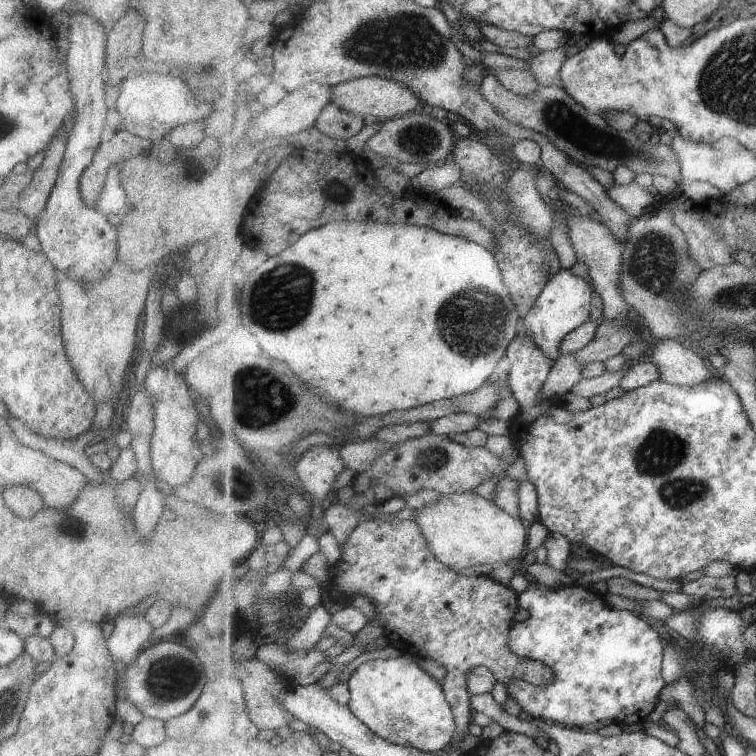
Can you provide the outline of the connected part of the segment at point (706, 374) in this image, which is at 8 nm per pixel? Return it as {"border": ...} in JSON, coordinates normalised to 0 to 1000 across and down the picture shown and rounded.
{"border":[[[876,447],[862,458],[865,478],[874,489],[874,503],[902,511],[918,511],[946,499],[935,479],[902,448]]]}

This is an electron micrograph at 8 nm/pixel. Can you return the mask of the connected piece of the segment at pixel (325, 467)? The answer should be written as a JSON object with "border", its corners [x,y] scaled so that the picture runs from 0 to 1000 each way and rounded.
{"border":[[[413,590],[394,607],[392,635],[394,640],[402,640],[398,646],[409,652],[411,661],[427,665],[458,618],[448,590]]]}

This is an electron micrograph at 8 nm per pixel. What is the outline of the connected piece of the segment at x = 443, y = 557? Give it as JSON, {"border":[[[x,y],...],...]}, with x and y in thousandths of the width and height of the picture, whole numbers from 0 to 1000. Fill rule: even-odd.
{"border":[[[632,652],[586,655],[578,665],[550,675],[548,689],[558,697],[578,738],[604,755],[635,746],[685,746],[697,729],[700,693]]]}

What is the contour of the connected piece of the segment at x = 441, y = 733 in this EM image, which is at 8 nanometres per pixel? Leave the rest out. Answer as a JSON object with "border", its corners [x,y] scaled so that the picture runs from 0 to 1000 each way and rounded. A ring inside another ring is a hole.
{"border":[[[532,865],[522,872],[495,872],[475,881],[462,899],[464,926],[462,934],[500,974],[516,981],[550,988],[571,996],[599,984],[607,966],[602,939],[593,926],[587,902],[569,894],[545,865]]]}

